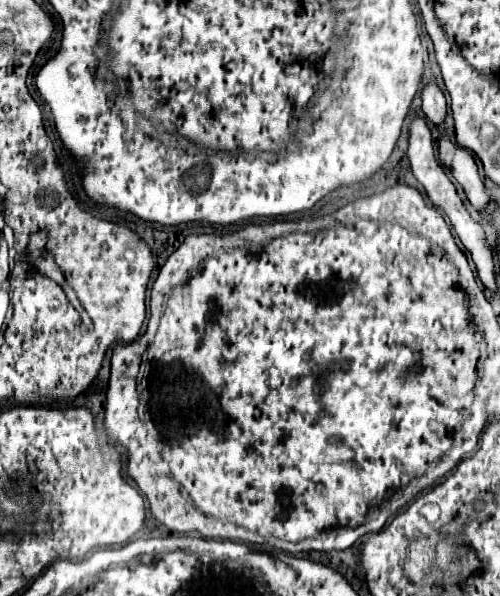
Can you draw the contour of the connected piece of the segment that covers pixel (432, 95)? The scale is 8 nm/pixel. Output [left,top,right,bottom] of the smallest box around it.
[421,84,445,124]

